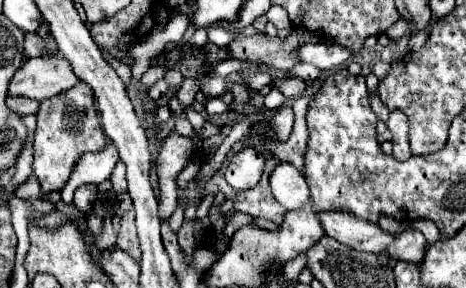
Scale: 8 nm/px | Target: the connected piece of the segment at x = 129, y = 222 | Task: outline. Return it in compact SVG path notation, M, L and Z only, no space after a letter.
M132 210L122 216L122 228L120 228L120 236L118 236L116 246L126 250L134 260L140 260L140 244L138 244L138 236L136 236L134 212Z

